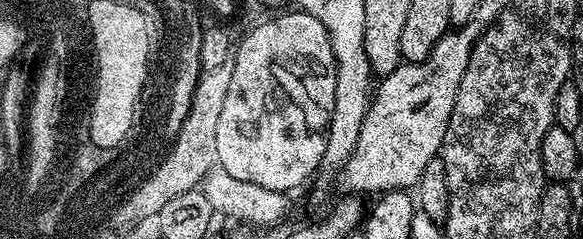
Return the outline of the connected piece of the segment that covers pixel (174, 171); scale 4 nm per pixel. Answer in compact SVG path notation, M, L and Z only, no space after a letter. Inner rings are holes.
M232 57L223 60L223 64L218 64L216 68L200 71L194 94L190 98L189 111L182 121L181 130L172 139L173 147L168 147L167 153L147 180L153 194L161 194L167 200L175 200L175 196L183 192L198 189L204 183L206 174L214 169L217 161L215 131L219 129L219 116L223 113L223 103L231 85L231 72L235 72Z

